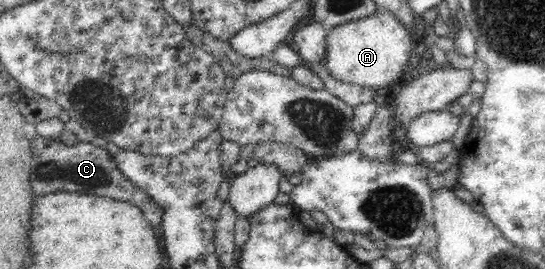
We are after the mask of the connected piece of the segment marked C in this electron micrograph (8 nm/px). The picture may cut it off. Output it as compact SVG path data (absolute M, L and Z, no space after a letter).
M35 136L30 140L32 165L30 168L30 188L35 197L45 196L51 192L76 192L93 196L106 196L113 200L128 202L141 209L145 220L151 226L161 223L163 209L143 190L135 186L117 168L114 155L109 154L102 142L80 142L76 146L65 146L58 139Z

